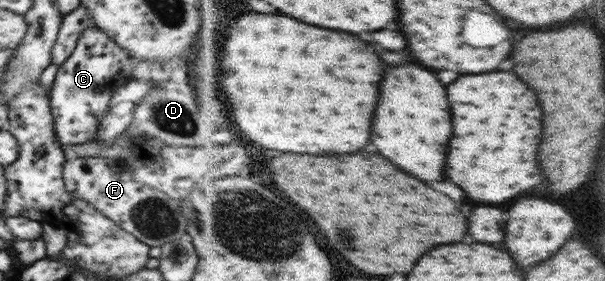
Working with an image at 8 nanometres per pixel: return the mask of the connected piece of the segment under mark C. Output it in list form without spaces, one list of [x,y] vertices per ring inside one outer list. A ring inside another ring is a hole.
[[[88,27],[83,30],[76,41],[76,46],[67,60],[60,65],[56,78],[51,84],[50,108],[53,118],[55,135],[59,142],[71,146],[87,143],[93,140],[97,133],[103,114],[110,108],[112,93],[132,79],[132,63],[130,55],[124,48],[118,46],[105,32],[98,27]]]

